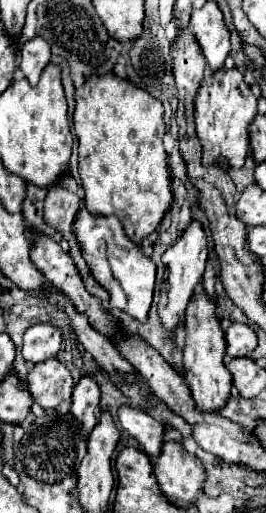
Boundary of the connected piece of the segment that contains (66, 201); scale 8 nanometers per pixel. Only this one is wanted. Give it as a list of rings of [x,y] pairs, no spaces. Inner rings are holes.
[[[65,175],[61,179],[61,183],[57,183],[57,187],[51,187],[47,191],[47,199],[45,199],[45,223],[51,225],[53,229],[57,229],[63,235],[63,239],[69,243],[69,255],[75,261],[87,291],[91,295],[103,299],[103,303],[105,303],[105,301],[109,301],[109,293],[89,273],[89,267],[87,267],[85,259],[81,257],[79,243],[77,243],[77,239],[73,235],[73,221],[75,221],[77,211],[81,209],[79,203],[81,203],[81,199],[77,195],[77,181],[71,175]]]

